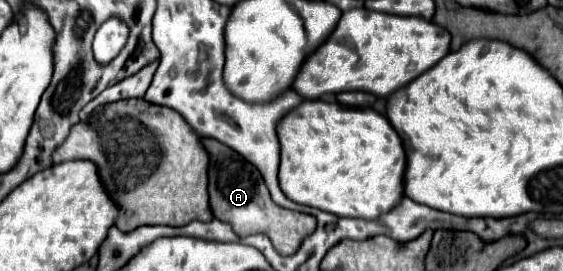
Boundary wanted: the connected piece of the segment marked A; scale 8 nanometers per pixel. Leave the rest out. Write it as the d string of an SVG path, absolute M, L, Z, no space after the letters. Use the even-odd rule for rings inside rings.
M204 139L204 147L210 153L210 209L216 219L230 223L234 233L244 239L248 235L256 233L266 233L274 245L274 249L282 255L292 255L298 251L302 241L314 233L316 229L316 219L306 213L298 211L288 211L278 207L272 199L270 193L262 181L262 175L258 169L250 163L246 163L236 151L230 147L222 145L216 139Z

